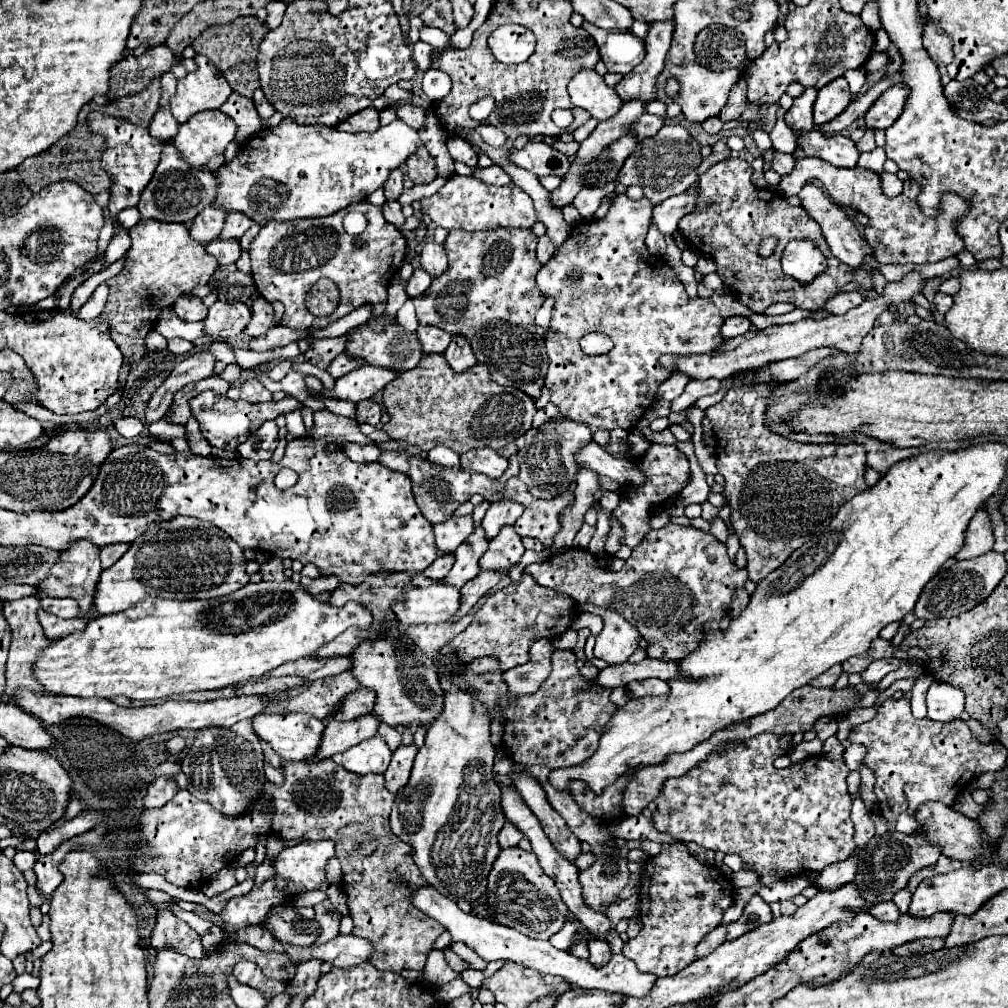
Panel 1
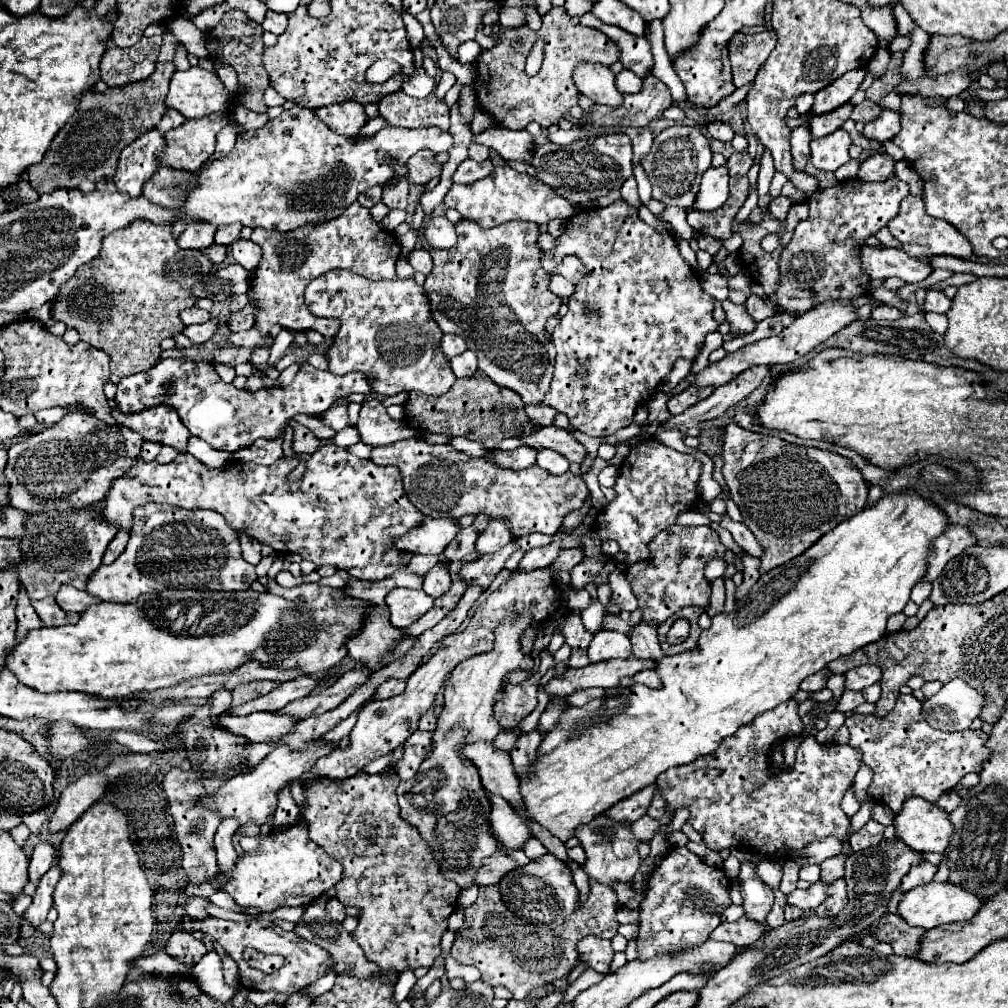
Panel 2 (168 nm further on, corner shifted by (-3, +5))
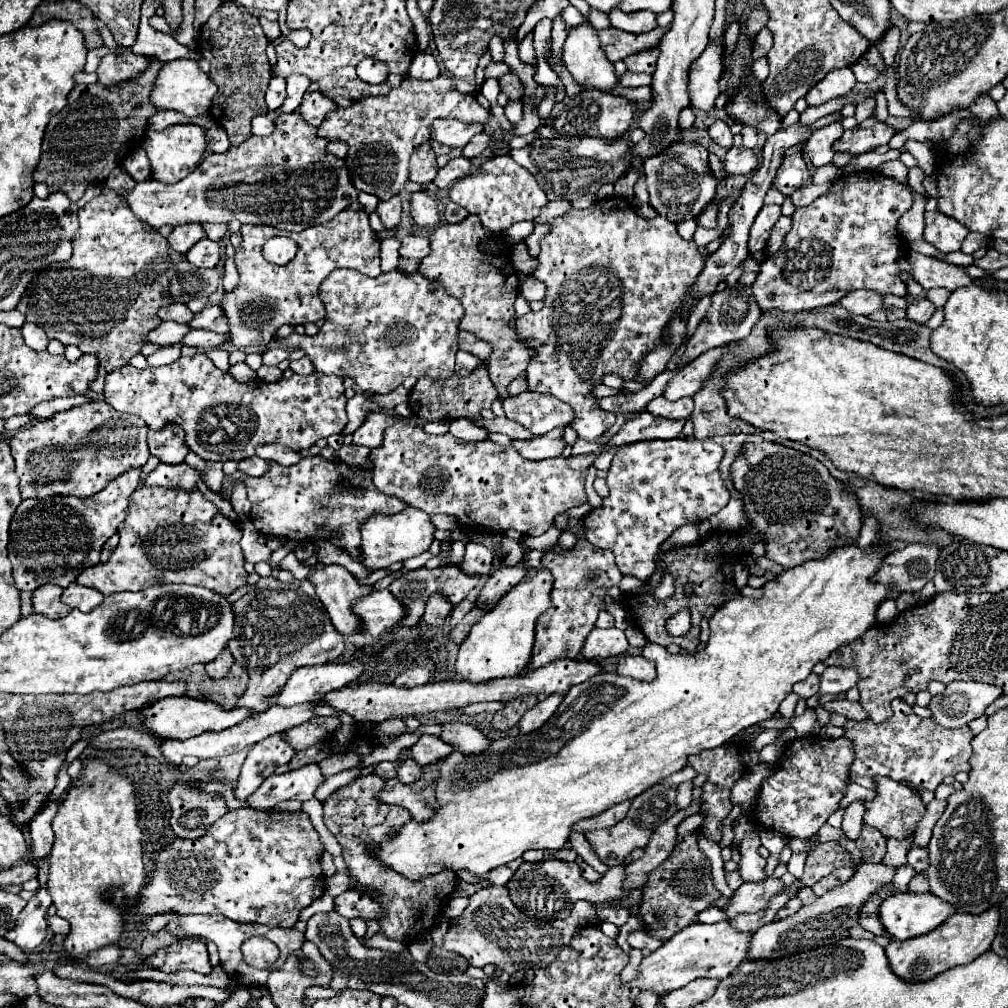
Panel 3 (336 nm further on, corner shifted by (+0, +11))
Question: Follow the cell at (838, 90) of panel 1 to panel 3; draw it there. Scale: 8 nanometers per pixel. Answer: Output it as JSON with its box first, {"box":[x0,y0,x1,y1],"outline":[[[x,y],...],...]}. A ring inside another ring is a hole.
{"box":[805,68,857,106],"outline":[[[851,68],[833,70],[831,74],[827,74],[827,78],[823,78],[823,82],[819,82],[819,86],[811,88],[811,94],[807,94],[805,100],[809,106],[821,106],[831,98],[847,94],[855,84],[857,84],[857,80],[855,80],[855,74]]]}

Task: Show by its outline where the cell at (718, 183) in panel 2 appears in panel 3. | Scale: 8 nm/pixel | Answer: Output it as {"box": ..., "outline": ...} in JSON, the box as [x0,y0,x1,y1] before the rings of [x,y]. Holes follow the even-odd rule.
{"box":[719,146,759,182],"outline":[[[743,146],[729,148],[723,162],[723,176],[719,178],[719,182],[739,176],[739,174],[749,174],[757,168],[757,164],[759,164],[759,158],[753,150],[745,150]]]}

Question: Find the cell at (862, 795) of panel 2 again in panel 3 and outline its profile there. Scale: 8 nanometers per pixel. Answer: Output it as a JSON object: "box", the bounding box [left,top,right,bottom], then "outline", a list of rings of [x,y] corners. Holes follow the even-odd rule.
{"box":[843,800,863,840],"outline":[[[855,800],[847,806],[845,818],[843,818],[843,832],[849,840],[857,840],[863,828],[863,800]]]}

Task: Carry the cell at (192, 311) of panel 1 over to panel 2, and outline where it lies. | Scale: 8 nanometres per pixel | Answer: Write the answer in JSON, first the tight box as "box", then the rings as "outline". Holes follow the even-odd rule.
{"box":[180,306,210,326],"outline":[[[192,306],[192,308],[180,312],[180,320],[182,320],[184,326],[188,326],[188,324],[204,324],[204,322],[210,320],[210,312]]]}

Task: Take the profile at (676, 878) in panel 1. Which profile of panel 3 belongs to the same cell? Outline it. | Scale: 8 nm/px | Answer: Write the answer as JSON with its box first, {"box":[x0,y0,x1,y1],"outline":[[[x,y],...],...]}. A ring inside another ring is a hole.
{"box":[639,834,721,940],"outline":[[[691,834],[691,836],[685,836],[685,840],[679,846],[675,846],[671,856],[649,874],[649,880],[643,888],[639,914],[647,932],[653,938],[667,940],[677,930],[697,922],[697,914],[711,908],[711,904],[719,896],[721,894],[717,892],[711,878],[711,866],[703,856],[703,852],[697,848],[697,840]]]}

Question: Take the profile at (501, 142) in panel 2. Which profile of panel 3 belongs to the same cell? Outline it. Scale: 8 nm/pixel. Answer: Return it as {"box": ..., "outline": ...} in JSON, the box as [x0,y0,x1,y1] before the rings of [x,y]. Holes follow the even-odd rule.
{"box":[317,76,489,200],"outline":[[[439,76],[433,82],[419,82],[413,78],[405,78],[403,84],[391,90],[387,96],[367,96],[367,98],[357,100],[351,108],[339,108],[337,112],[331,112],[325,118],[325,122],[317,128],[317,134],[329,140],[345,140],[349,144],[349,154],[345,160],[347,160],[347,168],[349,168],[355,188],[375,194],[379,200],[389,200],[391,196],[399,194],[399,190],[403,188],[407,180],[405,170],[403,168],[385,170],[379,164],[361,166],[361,162],[357,162],[359,156],[363,152],[369,152],[371,148],[381,150],[383,146],[391,146],[401,152],[401,160],[409,160],[411,152],[419,144],[429,140],[429,128],[435,118],[453,118],[461,122],[487,124],[489,110],[485,110],[473,96],[461,94],[455,88],[453,80],[447,76]]]}

